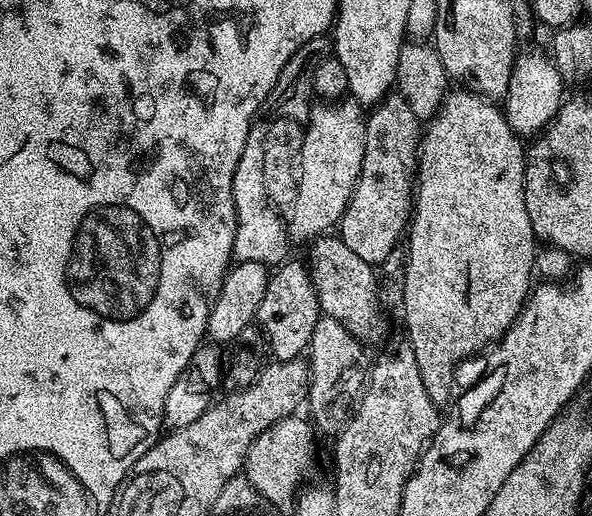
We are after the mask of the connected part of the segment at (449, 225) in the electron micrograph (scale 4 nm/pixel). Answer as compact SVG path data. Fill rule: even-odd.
M453 90L446 95L444 102L441 103L441 109L432 120L428 121L421 137L417 175L415 177L413 214L407 229L407 244L409 240L409 246L407 245L404 249L406 285L403 289L402 306L405 328L409 331L407 342L413 348L415 362L419 362L419 375L423 378L423 386L427 386L427 394L438 406L445 406L450 403L451 397L454 395L453 375L456 374L461 360L475 355L480 348L486 347L485 349L488 349L490 346L496 345L497 341L505 335L505 331L517 321L518 314L525 307L526 300L529 299L531 285L535 280L534 256L539 249L538 241L533 234L531 218L527 214L527 202L525 201L525 154L527 148L522 137L511 130L504 111L494 101L488 100L486 96L481 96L477 92L457 91L461 92Z

